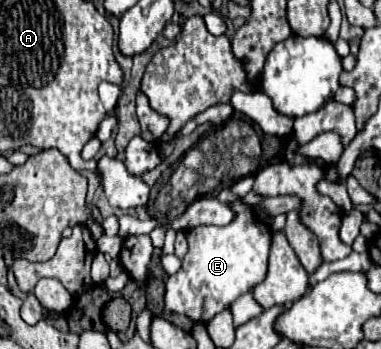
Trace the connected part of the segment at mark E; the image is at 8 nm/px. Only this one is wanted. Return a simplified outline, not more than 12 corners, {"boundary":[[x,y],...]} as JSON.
{"boundary":[[242,202],[186,230],[164,306],[206,324],[266,278],[272,230]]}

